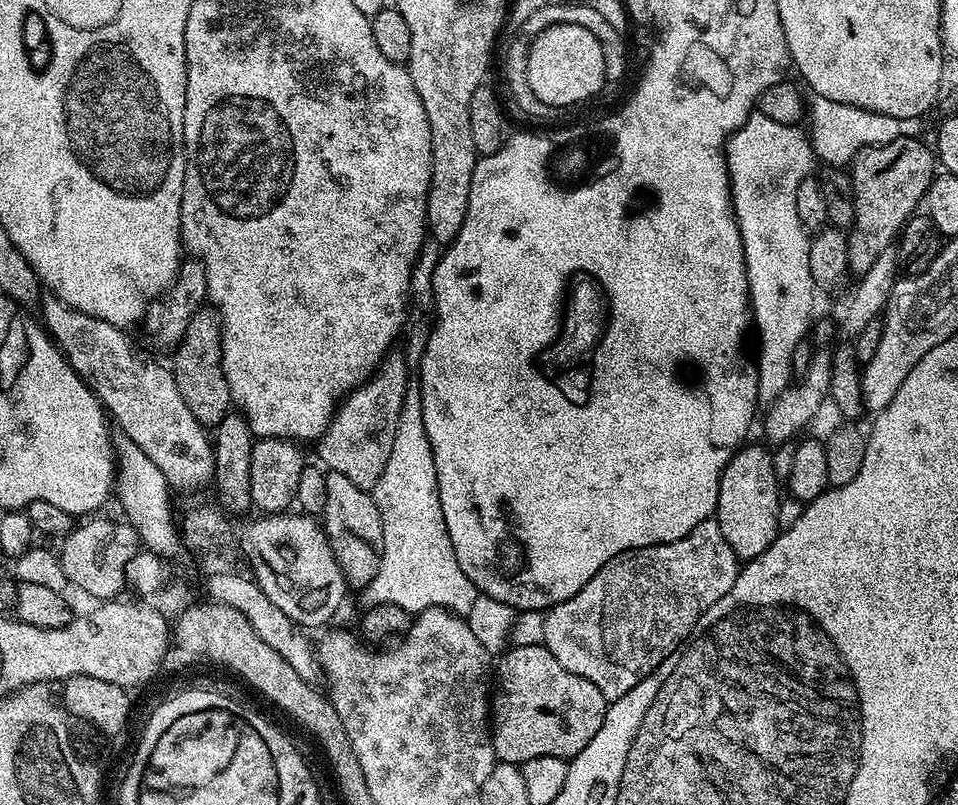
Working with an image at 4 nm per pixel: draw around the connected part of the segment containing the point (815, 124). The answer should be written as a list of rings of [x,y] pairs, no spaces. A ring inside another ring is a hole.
[[[813,95],[806,104],[806,124],[810,129],[815,159],[825,160],[823,162],[825,165],[839,169],[851,165],[852,159],[864,148],[889,144],[900,136],[919,137],[920,123],[917,118],[890,118],[886,114],[862,110],[858,106],[830,102],[830,98],[818,95]]]

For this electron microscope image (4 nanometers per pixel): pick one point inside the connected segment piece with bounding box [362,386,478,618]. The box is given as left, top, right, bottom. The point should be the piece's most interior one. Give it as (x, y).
(418, 570)

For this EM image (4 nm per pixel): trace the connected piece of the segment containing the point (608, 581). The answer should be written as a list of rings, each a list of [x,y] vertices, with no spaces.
[[[715,518],[694,526],[694,530],[690,534],[686,534],[686,538],[681,540],[623,552],[614,558],[610,558],[610,562],[606,562],[606,566],[602,566],[602,570],[598,570],[598,574],[594,574],[594,578],[590,578],[590,582],[586,582],[586,586],[582,586],[582,590],[578,590],[578,594],[574,594],[574,598],[566,598],[566,602],[547,609],[544,617],[543,645],[558,658],[562,666],[571,674],[581,675],[582,678],[586,678],[587,681],[598,686],[608,702],[617,700],[630,690],[634,690],[634,686],[641,684],[679,644],[683,644],[688,639],[688,634],[698,622],[698,618],[702,618],[702,614],[706,610],[710,610],[710,606],[714,606],[714,602],[718,602],[718,598],[722,598],[722,594],[726,594],[726,590],[730,590],[730,586],[734,586],[741,567],[741,561],[736,559],[734,550],[730,550],[730,542],[726,542],[726,538],[722,538],[722,530]]]

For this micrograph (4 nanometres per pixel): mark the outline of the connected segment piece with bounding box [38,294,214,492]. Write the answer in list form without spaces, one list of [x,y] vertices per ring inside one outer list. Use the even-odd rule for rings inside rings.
[[[48,294],[41,299],[38,316],[48,335],[55,340],[57,349],[63,352],[72,369],[104,405],[105,413],[114,421],[115,427],[117,424],[119,431],[129,436],[134,446],[138,446],[138,450],[142,450],[142,454],[146,454],[146,458],[150,458],[150,462],[154,462],[154,466],[162,470],[169,488],[192,492],[212,480],[214,454],[209,433],[204,433],[207,432],[205,425],[196,419],[190,406],[186,406],[186,398],[182,398],[182,390],[178,390],[178,382],[172,376],[171,367],[159,368],[154,361],[136,356],[131,342],[128,341],[129,333],[125,329],[116,328],[102,318],[94,318],[90,314],[74,310],[57,296]]]

